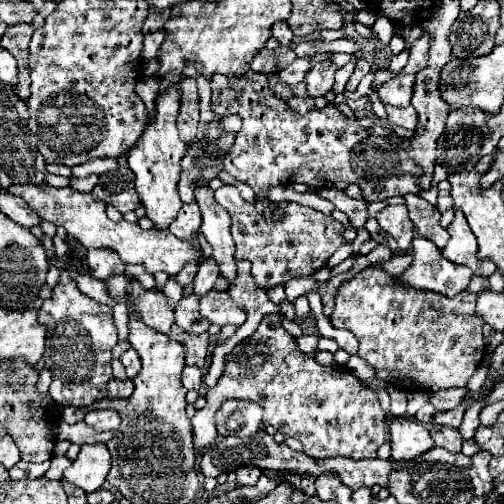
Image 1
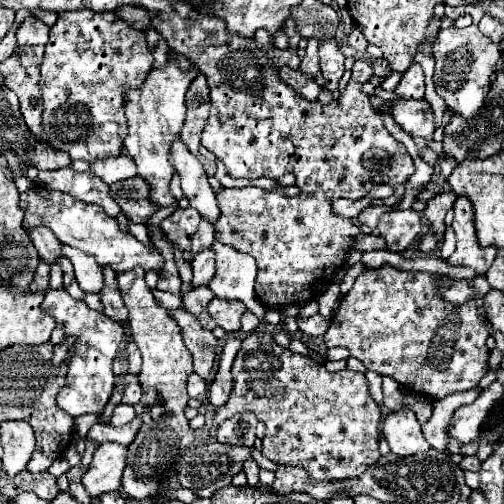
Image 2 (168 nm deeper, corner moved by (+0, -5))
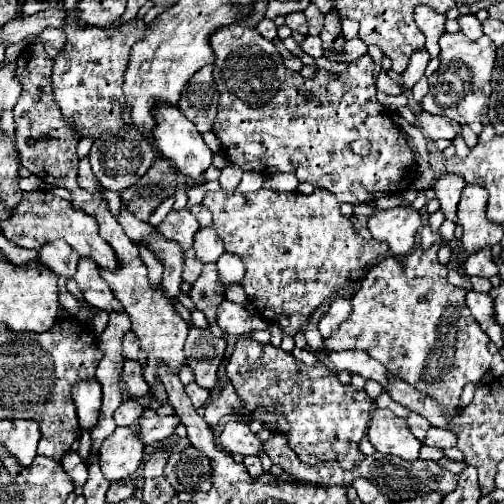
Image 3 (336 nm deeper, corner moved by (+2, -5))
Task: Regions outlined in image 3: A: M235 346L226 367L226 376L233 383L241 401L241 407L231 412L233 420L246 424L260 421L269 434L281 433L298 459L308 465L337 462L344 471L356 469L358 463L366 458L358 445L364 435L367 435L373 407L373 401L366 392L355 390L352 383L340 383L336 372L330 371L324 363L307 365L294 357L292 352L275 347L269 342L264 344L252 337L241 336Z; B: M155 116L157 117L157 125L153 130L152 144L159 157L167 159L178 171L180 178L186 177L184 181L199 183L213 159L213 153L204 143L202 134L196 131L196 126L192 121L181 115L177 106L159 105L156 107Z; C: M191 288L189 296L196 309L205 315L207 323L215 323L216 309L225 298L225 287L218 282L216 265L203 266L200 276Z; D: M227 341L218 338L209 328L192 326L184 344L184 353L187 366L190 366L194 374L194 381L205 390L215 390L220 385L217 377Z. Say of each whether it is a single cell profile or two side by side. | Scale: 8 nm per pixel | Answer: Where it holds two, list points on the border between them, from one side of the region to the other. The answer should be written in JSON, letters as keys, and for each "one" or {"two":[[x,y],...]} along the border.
{"A":"one","B":"one","C":"one","D":"one"}

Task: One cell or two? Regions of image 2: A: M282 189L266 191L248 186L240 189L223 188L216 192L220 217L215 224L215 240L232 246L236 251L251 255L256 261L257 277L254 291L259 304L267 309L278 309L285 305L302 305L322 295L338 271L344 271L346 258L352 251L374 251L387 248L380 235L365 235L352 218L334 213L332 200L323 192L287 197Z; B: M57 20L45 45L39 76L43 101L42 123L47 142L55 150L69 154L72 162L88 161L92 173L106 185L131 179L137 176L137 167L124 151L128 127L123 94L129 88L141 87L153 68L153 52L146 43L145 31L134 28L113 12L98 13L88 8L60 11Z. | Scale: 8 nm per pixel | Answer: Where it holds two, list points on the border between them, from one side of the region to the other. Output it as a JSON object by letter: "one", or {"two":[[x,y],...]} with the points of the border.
{"A":"one","B":{"two":[[123,151],[113,157],[97,159],[91,164]]}}

